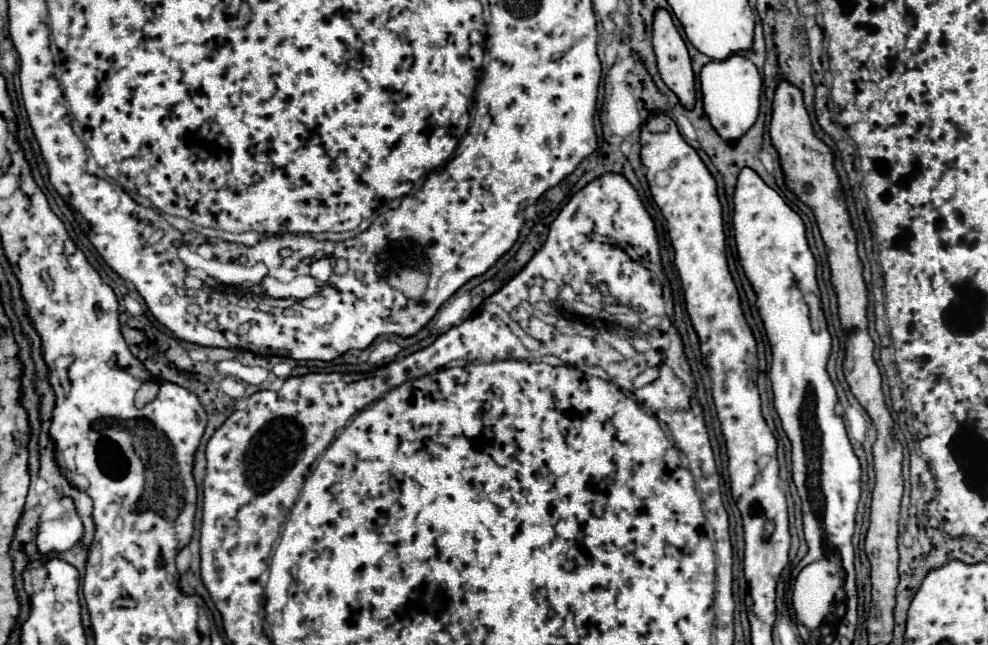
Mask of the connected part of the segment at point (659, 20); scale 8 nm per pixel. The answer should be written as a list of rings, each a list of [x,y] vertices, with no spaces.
[[[657,8],[653,16],[653,48],[663,82],[679,96],[685,108],[693,108],[695,74],[691,70],[691,58],[685,40],[665,8]]]

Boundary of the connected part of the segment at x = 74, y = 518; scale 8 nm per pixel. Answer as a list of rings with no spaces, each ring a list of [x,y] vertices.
[[[72,498],[61,499],[63,513],[57,520],[47,520],[39,524],[37,532],[37,548],[41,554],[61,552],[71,548],[83,536],[83,524],[75,512]]]

